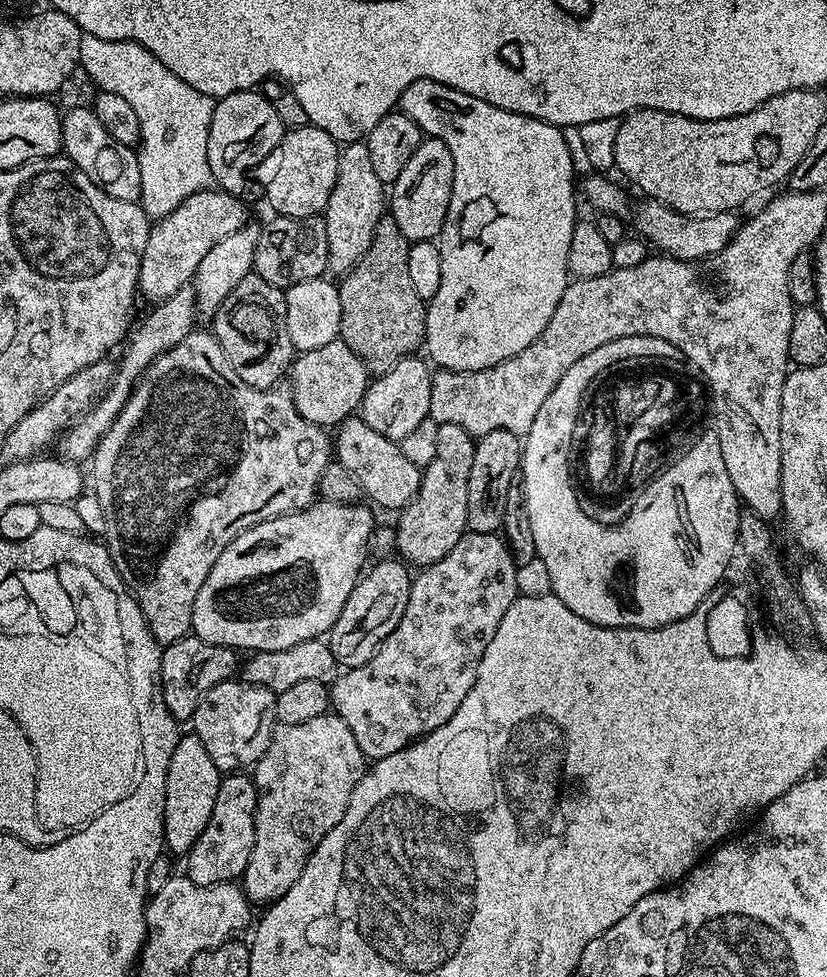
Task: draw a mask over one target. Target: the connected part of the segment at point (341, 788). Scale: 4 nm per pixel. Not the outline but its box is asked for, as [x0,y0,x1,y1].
[242,710,366,905]

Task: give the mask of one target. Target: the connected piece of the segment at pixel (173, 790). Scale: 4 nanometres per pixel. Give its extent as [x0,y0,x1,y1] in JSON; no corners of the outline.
[164,732,221,855]

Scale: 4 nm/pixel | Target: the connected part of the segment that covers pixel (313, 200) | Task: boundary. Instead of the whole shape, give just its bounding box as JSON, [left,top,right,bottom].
[254,123,339,218]

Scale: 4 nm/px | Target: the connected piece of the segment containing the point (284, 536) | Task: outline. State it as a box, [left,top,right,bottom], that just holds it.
[192,499,373,653]

